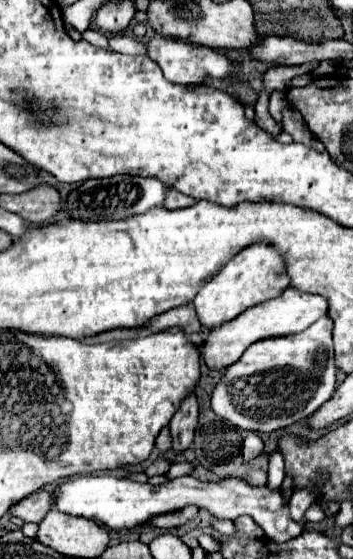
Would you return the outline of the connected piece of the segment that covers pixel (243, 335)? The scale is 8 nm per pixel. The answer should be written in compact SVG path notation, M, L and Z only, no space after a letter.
M287 287L283 295L271 299L271 301L265 301L257 307L251 307L249 311L245 311L245 315L237 315L237 319L233 319L233 323L227 323L225 327L219 327L217 331L207 333L205 343L203 343L205 363L211 369L221 369L221 367L225 369L225 367L233 365L235 361L239 361L241 355L245 353L245 349L249 349L253 343L257 343L261 339L299 333L299 331L307 329L319 317L327 315L327 307L329 307L329 303L325 297Z

